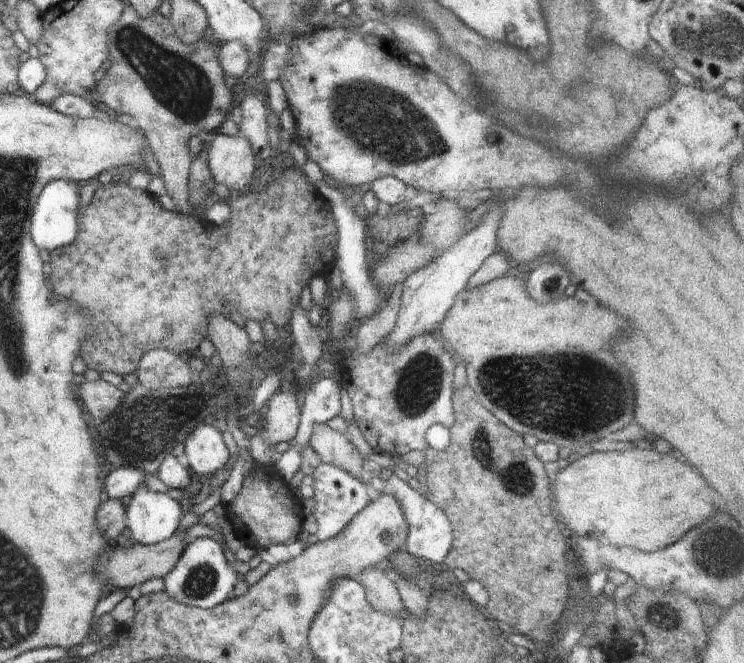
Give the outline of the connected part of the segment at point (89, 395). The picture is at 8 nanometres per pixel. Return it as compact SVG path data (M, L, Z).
M103 379L85 380L80 386L80 400L84 402L86 412L102 423L115 412L122 403L125 393Z

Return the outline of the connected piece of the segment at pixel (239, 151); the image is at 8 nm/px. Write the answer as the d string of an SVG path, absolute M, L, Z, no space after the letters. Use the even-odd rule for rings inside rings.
M217 131L209 136L211 142L205 157L208 168L218 184L224 184L229 190L242 188L250 178L260 172L256 154L246 136L225 136Z

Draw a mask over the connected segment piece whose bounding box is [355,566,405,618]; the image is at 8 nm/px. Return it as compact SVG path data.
M370 566L362 570L355 580L363 586L372 608L394 614L396 618L405 615L400 593L386 572L378 570L376 566Z

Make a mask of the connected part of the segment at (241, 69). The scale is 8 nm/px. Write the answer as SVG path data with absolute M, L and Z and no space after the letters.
M240 40L220 43L217 58L226 76L236 78L237 81L243 80L252 70L248 48Z

